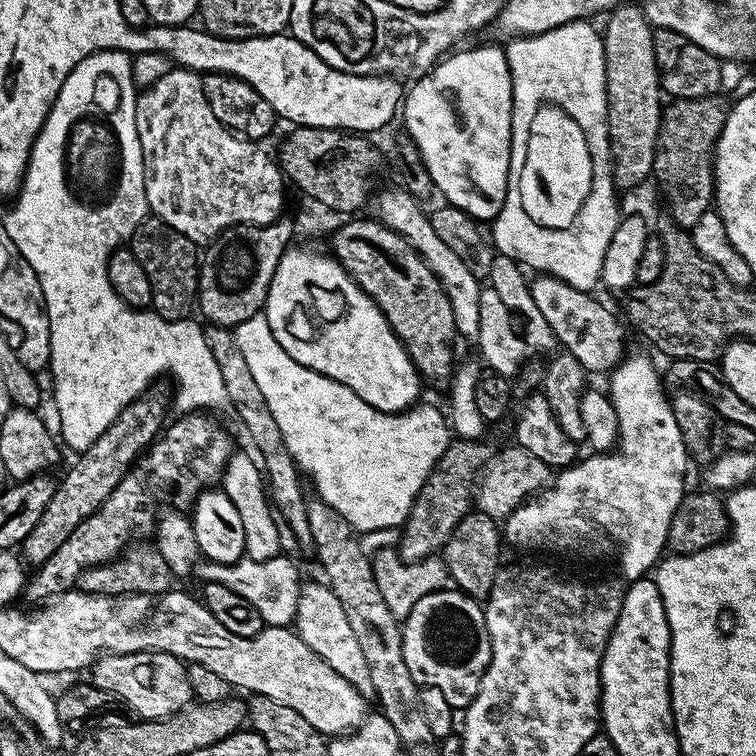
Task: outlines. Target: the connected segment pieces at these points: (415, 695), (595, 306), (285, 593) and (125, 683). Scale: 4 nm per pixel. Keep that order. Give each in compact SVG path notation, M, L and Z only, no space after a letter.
M318 498L307 501L306 520L310 522L311 543L316 544L316 554L324 567L323 579L329 588L342 602L342 610L346 610L346 620L350 622L350 630L358 638L362 646L362 654L370 670L372 689L380 698L379 711L394 726L394 734L398 734L401 745L416 748L419 744L433 743L434 737L426 722L426 714L422 714L420 705L420 688L410 678L410 670L406 666L406 658L402 658L402 624L395 614L386 606L386 598L382 598L382 590L378 590L378 582L374 578L372 561L359 548L359 535L338 510L334 510L326 502Z
M547 274L533 275L528 289L535 304L538 305L542 318L550 322L550 330L554 330L557 345L573 355L584 367L585 373L611 373L612 369L624 359L625 325L619 315L616 317L602 301L595 300L592 292L583 292L570 286L570 282L562 282L562 278Z
M281 554L269 560L249 560L247 558L233 564L204 562L199 565L201 581L230 586L234 594L242 594L258 614L262 614L265 625L286 628L295 621L302 579L300 572L291 564L287 555Z
M131 652L104 654L91 665L91 683L108 692L117 701L125 700L145 720L172 716L193 703L194 697L185 661L165 652Z

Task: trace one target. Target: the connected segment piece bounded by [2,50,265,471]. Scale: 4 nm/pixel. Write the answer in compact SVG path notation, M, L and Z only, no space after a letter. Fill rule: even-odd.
M115 50L95 52L82 62L78 62L74 70L70 70L66 82L62 82L62 90L58 90L58 98L38 138L32 144L28 165L24 171L24 181L14 197L16 208L10 209L5 216L2 216L6 234L10 234L10 242L18 246L22 258L30 262L30 270L38 274L44 309L50 322L50 373L52 372L52 388L56 391L56 416L60 419L58 436L63 443L65 440L73 448L73 453L85 452L98 438L98 434L102 434L102 430L106 430L116 421L118 414L126 405L149 391L151 384L148 383L155 376L166 372L166 374L174 374L176 379L177 413L190 414L199 410L208 412L216 410L228 416L226 418L223 416L222 420L228 435L250 458L250 462L263 471L265 458L262 450L255 445L254 438L246 430L246 422L235 416L230 394L227 393L226 384L223 381L222 370L213 362L209 362L212 356L207 346L205 329L201 326L199 328L192 318L169 322L163 320L157 312L131 308L126 302L122 302L122 298L118 298L114 286L110 286L108 260L112 256L112 251L127 245L135 236L141 222L149 219L150 216L146 198L144 155L136 125L138 89L132 81L132 61L133 57L126 52ZM94 106L110 110L114 115L115 124L120 131L120 139L124 140L128 178L123 178L123 183L120 183L120 192L117 192L117 197L110 206L103 206L100 211L87 214L78 200L72 200L69 197L72 189L70 172L66 167L66 155L62 145L64 145L64 128L68 128L69 121L80 111ZM176 360L181 360L184 364L177 372Z

